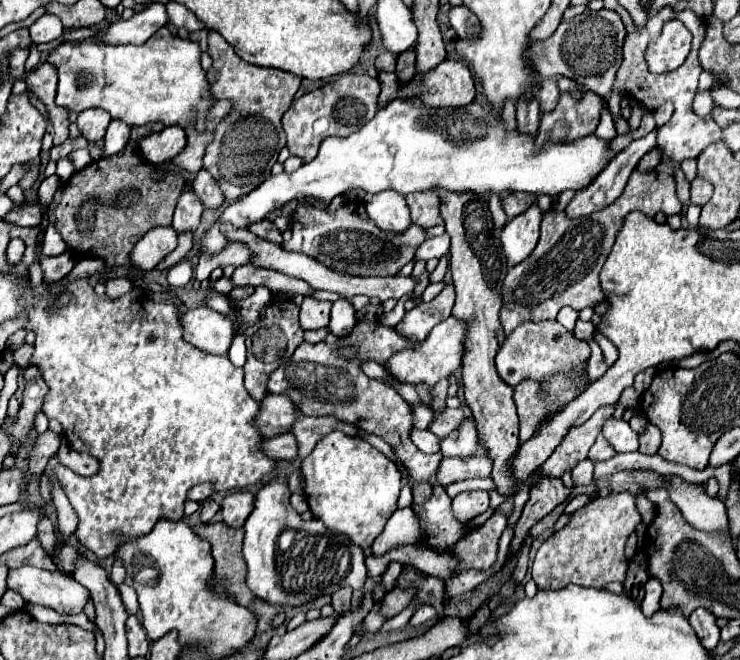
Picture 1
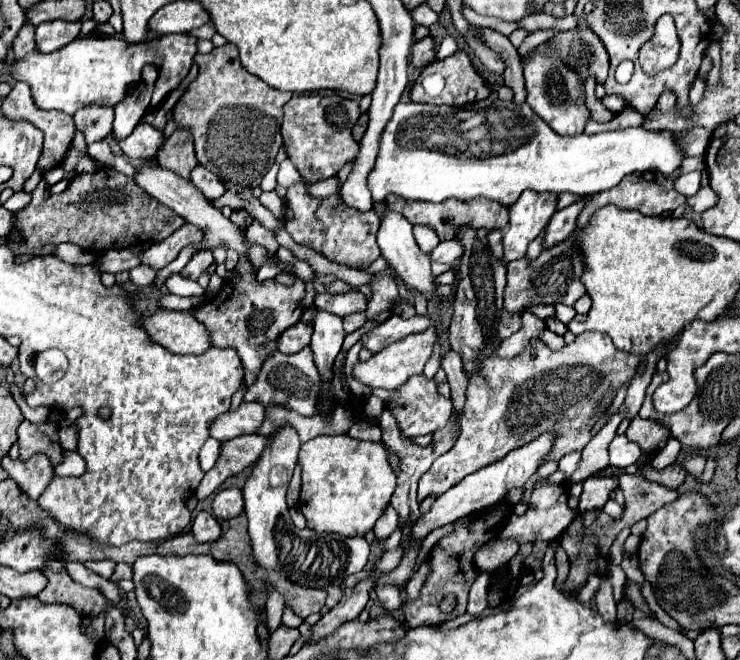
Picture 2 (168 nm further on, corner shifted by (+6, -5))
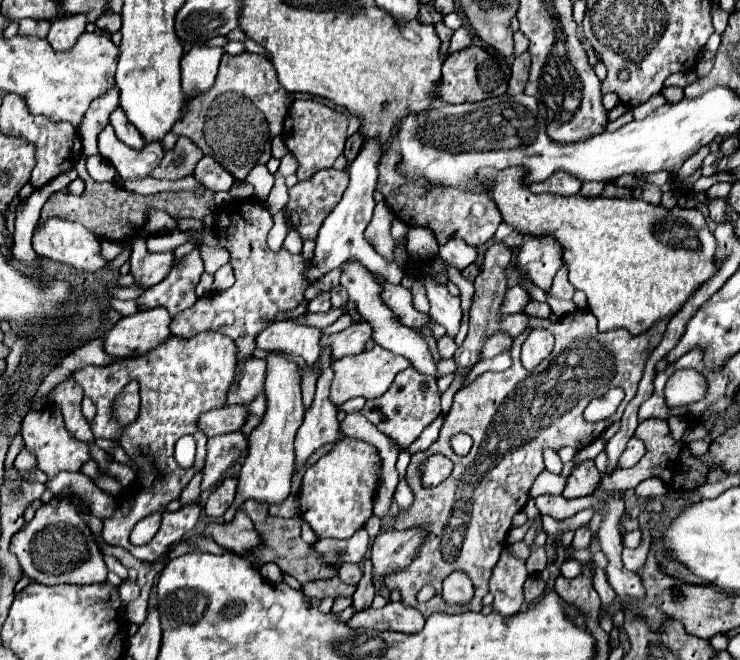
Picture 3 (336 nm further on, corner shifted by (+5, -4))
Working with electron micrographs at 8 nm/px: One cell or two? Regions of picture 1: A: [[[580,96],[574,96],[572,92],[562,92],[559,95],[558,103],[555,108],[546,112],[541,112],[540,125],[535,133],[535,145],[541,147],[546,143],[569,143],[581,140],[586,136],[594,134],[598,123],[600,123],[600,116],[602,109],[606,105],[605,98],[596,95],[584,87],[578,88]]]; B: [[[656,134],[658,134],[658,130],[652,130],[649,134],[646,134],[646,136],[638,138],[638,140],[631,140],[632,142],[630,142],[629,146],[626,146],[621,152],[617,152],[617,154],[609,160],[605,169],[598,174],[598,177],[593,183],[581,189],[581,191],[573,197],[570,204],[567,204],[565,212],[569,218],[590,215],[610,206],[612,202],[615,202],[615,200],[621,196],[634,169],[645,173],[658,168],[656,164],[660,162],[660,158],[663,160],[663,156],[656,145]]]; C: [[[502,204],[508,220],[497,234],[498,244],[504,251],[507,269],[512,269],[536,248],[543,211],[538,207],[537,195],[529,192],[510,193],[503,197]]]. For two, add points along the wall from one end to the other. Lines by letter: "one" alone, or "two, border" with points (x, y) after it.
A: one
B: two, border (657, 148), (650, 150), (637, 163), (635, 168)
C: two, border (536, 203), (532, 203), (524, 211), (508, 219)

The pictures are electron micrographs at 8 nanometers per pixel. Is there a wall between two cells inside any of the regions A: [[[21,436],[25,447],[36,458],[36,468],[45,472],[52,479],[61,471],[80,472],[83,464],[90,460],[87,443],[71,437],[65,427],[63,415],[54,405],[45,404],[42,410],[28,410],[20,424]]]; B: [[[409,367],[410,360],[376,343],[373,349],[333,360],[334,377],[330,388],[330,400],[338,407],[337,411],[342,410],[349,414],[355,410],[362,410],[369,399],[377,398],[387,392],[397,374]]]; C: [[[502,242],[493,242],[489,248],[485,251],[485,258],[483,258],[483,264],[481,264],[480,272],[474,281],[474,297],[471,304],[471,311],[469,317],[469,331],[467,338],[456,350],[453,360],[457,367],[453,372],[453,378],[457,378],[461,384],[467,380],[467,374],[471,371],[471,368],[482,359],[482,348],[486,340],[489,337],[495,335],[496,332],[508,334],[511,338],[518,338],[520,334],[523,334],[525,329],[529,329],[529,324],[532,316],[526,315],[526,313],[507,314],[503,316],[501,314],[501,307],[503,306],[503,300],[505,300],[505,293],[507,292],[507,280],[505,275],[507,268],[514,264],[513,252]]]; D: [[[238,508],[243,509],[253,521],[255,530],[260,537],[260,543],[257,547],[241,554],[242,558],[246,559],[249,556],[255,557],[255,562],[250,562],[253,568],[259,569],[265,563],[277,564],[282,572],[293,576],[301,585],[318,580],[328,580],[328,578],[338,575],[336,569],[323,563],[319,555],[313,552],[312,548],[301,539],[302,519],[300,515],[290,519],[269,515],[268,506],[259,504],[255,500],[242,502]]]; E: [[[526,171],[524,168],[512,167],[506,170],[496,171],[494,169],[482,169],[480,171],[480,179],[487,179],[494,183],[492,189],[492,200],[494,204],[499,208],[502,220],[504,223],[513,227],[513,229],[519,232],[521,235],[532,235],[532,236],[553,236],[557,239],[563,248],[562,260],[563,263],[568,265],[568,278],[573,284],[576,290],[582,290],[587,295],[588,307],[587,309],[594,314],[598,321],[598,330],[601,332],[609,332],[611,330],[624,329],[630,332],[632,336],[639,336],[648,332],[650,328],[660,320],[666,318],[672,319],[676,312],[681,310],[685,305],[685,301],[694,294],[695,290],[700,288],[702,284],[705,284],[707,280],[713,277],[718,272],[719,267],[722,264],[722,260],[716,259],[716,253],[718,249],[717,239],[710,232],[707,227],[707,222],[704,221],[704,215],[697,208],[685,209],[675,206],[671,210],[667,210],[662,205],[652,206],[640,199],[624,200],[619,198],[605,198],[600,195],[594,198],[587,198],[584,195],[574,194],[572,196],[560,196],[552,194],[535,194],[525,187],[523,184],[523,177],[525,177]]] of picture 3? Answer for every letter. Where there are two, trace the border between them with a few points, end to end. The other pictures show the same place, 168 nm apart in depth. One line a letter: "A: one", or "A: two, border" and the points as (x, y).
A: one
B: two, border (367, 400), (358, 395), (350, 397), (337, 406)
C: one
D: one
E: one

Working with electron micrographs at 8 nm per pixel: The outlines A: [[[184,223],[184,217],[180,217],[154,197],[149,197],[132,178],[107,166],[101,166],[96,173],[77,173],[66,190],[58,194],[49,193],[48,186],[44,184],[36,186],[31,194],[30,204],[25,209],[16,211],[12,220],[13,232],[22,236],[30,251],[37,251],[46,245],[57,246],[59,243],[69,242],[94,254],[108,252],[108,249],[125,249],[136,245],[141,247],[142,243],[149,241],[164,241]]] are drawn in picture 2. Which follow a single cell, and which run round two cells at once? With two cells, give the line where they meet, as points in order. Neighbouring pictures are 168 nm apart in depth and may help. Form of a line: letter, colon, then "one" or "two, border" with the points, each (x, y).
A: one

